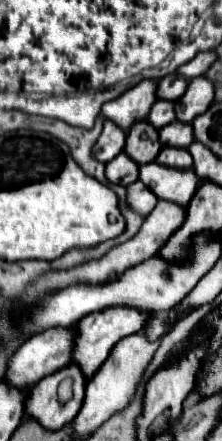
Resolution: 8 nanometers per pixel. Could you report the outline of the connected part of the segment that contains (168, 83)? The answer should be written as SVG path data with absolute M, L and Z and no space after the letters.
M176 73L172 77L164 77L158 83L156 89L156 99L166 99L166 101L178 101L178 97L186 91L186 81L182 77L178 77Z

